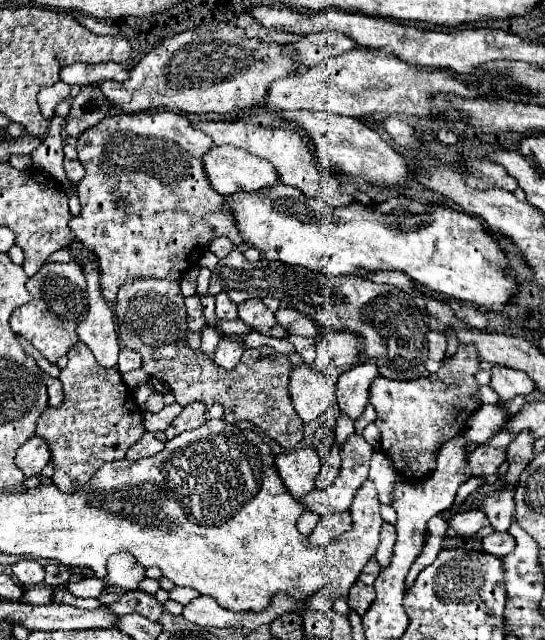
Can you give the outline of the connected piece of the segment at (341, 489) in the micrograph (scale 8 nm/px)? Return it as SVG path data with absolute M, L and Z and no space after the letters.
M353 434L343 446L341 446L341 456L343 456L343 464L341 464L341 474L337 476L335 484L325 488L323 492L309 492L307 496L303 496L299 502L307 512L317 514L319 518L329 516L329 514L341 514L341 512L349 512L353 498L357 494L357 490L363 486L363 482L367 480L367 472L369 472L369 462L373 456L373 448L365 442L365 438L361 434Z

